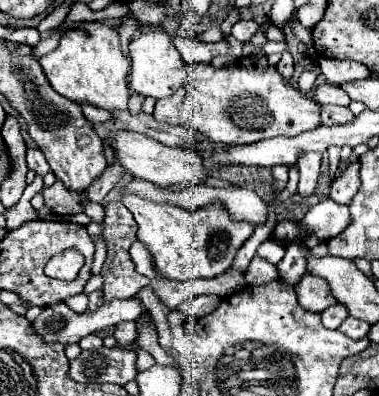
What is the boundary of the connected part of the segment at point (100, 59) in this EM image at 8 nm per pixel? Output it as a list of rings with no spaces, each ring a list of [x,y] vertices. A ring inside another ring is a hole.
[[[84,22],[82,26],[64,32],[58,48],[42,56],[40,66],[52,88],[74,102],[88,102],[110,112],[118,108],[126,108],[130,94],[126,86],[130,60],[122,52],[120,32],[110,24]]]

